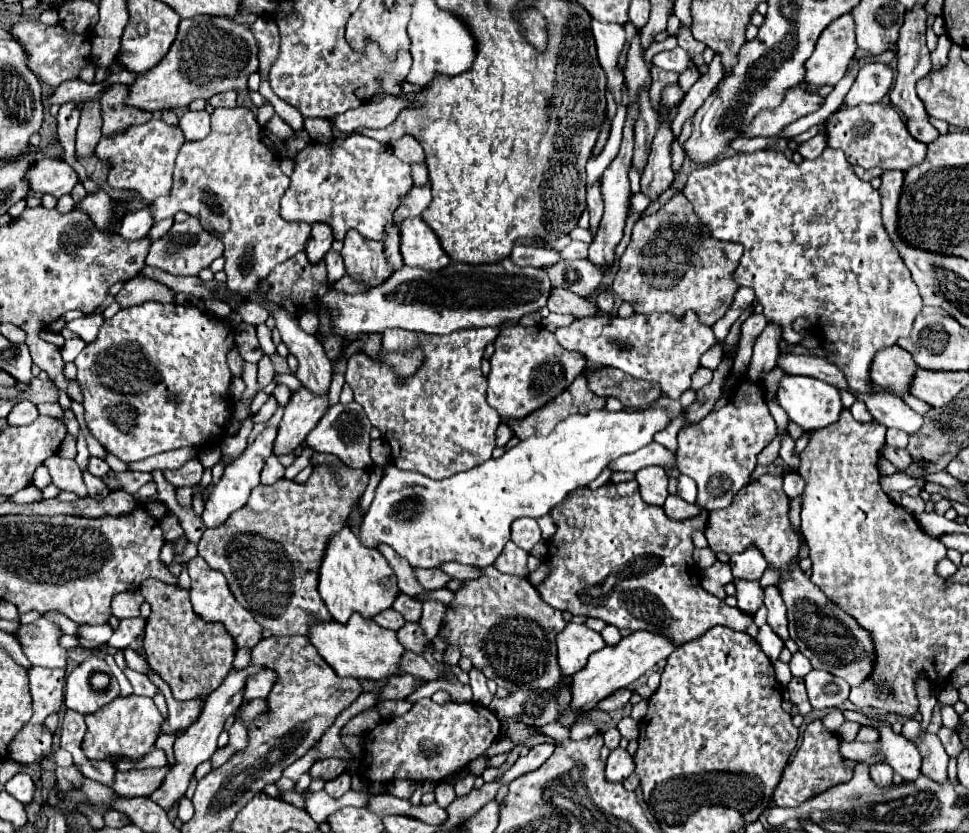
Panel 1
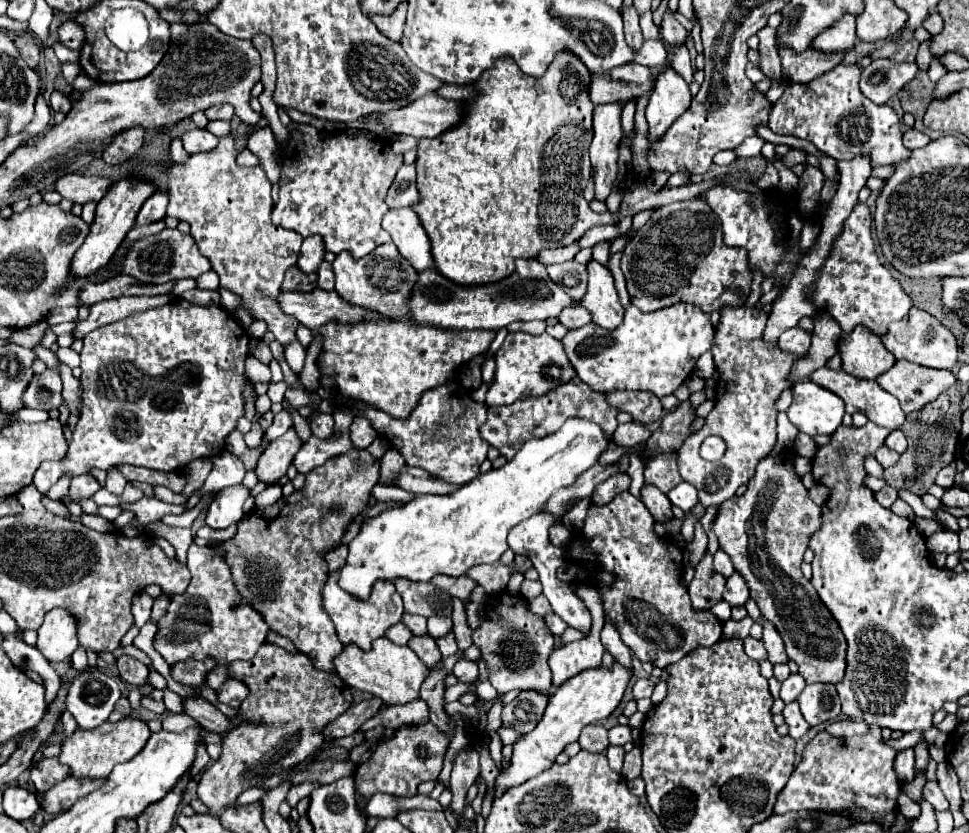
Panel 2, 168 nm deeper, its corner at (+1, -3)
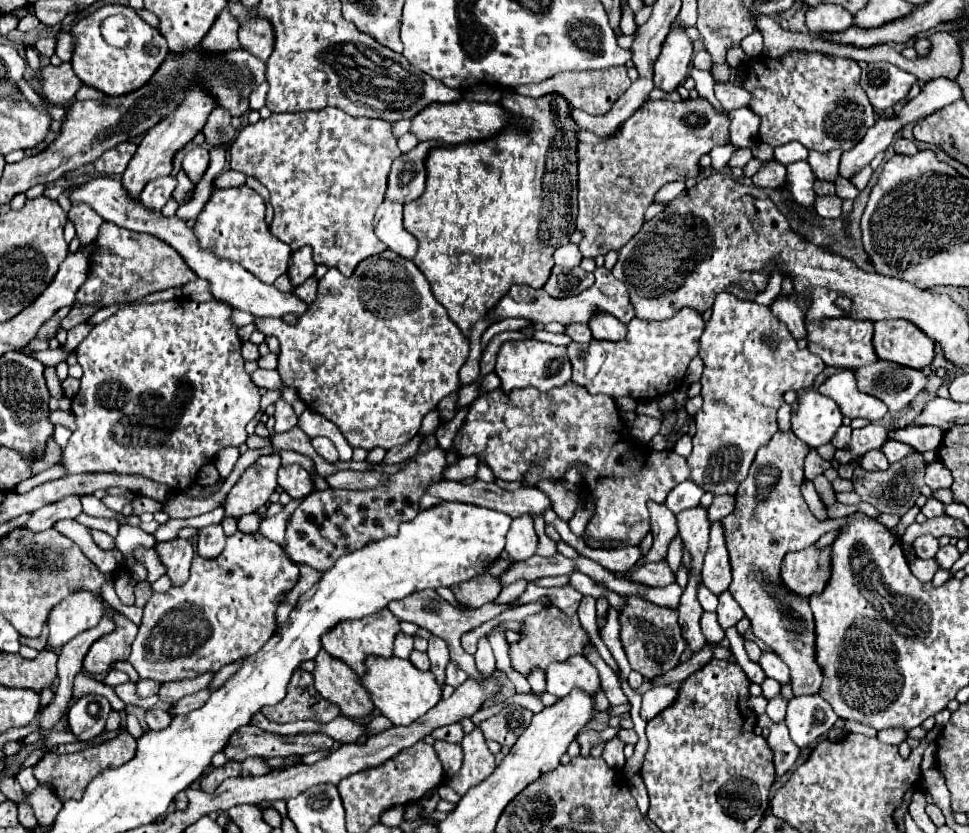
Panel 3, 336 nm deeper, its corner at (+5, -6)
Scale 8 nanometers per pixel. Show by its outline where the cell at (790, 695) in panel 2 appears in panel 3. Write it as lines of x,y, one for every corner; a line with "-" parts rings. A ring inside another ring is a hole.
780,695
774,697
774,699
768,703
766,713
768,713
768,717
770,717
772,723
780,723
780,721
784,721
784,715
786,715
786,701
784,701

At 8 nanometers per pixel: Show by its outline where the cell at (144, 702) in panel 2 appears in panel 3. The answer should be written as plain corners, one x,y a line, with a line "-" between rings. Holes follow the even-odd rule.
152,707
152,709
146,711
146,723
154,731
166,729
170,725
170,721
172,721
172,717
164,709
160,709
160,707

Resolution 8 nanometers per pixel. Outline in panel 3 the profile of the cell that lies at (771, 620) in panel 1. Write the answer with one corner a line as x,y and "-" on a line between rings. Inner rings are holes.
770,651
770,653
762,653
762,657
760,657
758,663
760,663
760,667
764,669
766,677
778,681
780,685
790,683
790,671
788,671
786,663
784,663
776,653
772,653
772,651

